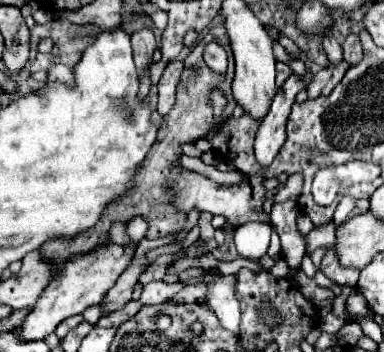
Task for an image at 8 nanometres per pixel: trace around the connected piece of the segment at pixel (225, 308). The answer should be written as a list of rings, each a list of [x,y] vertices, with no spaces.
[[[207,273],[205,276],[204,281],[207,282],[205,300],[207,300],[207,304],[217,314],[223,328],[239,334],[241,312],[239,312],[239,304],[237,304],[237,296],[235,296],[235,282],[237,282],[235,274],[211,276]]]

